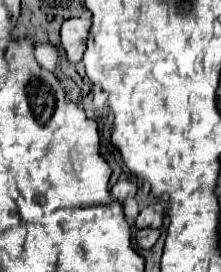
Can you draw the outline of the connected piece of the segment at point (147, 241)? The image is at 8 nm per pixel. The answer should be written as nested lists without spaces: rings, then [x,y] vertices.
[[[141,229],[141,231],[137,231],[137,245],[141,247],[141,249],[151,249],[153,245],[155,245],[155,241],[159,239],[159,231],[157,229]]]

